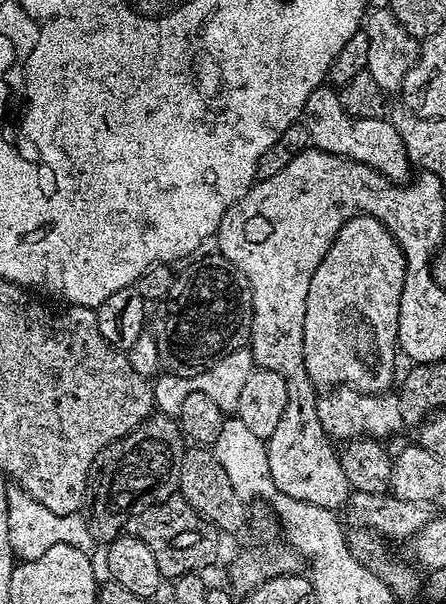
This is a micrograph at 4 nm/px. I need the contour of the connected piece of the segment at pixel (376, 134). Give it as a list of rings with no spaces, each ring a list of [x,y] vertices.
[[[322,85],[307,97],[303,112],[303,122],[309,134],[310,144],[318,151],[326,151],[344,159],[367,165],[381,175],[387,176],[392,183],[404,183],[410,178],[411,160],[403,143],[403,137],[397,131],[396,122],[388,118],[356,119],[343,109],[341,96],[332,86]]]

